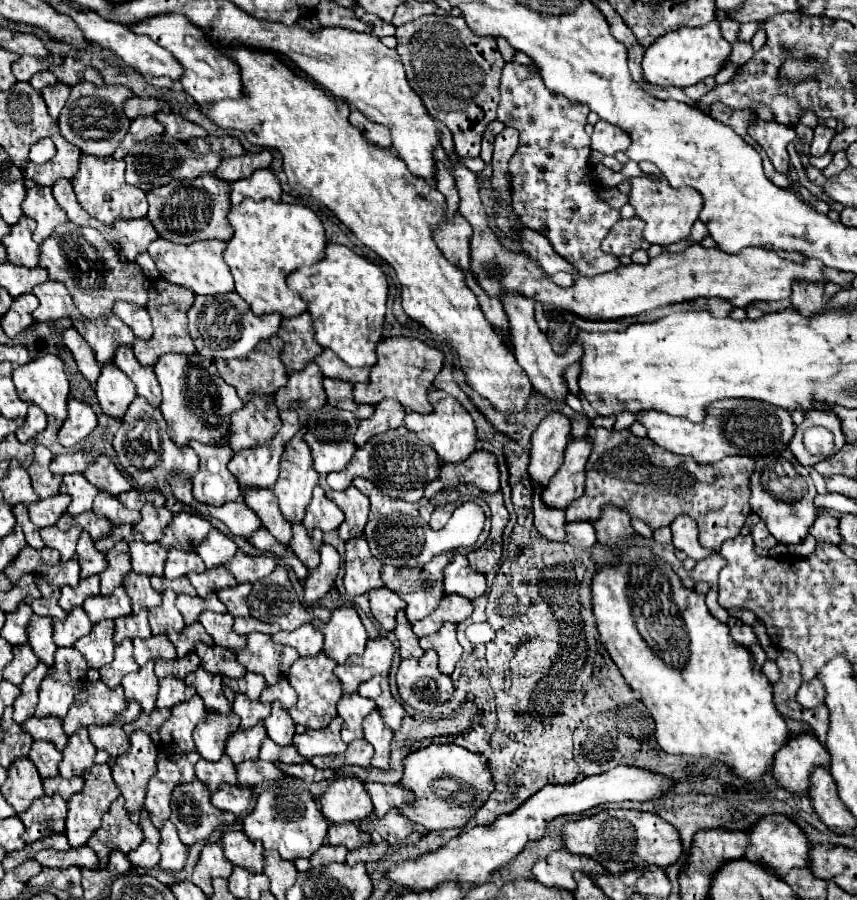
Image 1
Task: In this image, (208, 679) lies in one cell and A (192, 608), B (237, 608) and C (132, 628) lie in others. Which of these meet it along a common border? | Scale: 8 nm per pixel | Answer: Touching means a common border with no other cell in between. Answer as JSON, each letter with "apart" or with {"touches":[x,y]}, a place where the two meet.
{"A":"apart","B":"apart","C":"apart"}

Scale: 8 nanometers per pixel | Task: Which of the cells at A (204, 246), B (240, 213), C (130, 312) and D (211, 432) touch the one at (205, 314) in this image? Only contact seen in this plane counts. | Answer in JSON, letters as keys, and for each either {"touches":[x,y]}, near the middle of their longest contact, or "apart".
{"A":{"touches":[214,294]},"B":{"touches":[254,311]},"C":"apart","D":{"touches":[204,357]}}

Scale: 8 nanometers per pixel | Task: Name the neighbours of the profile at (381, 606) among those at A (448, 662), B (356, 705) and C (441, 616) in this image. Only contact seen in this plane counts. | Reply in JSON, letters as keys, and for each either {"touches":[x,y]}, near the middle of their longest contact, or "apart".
{"A":"apart","B":"apart","C":"apart"}

